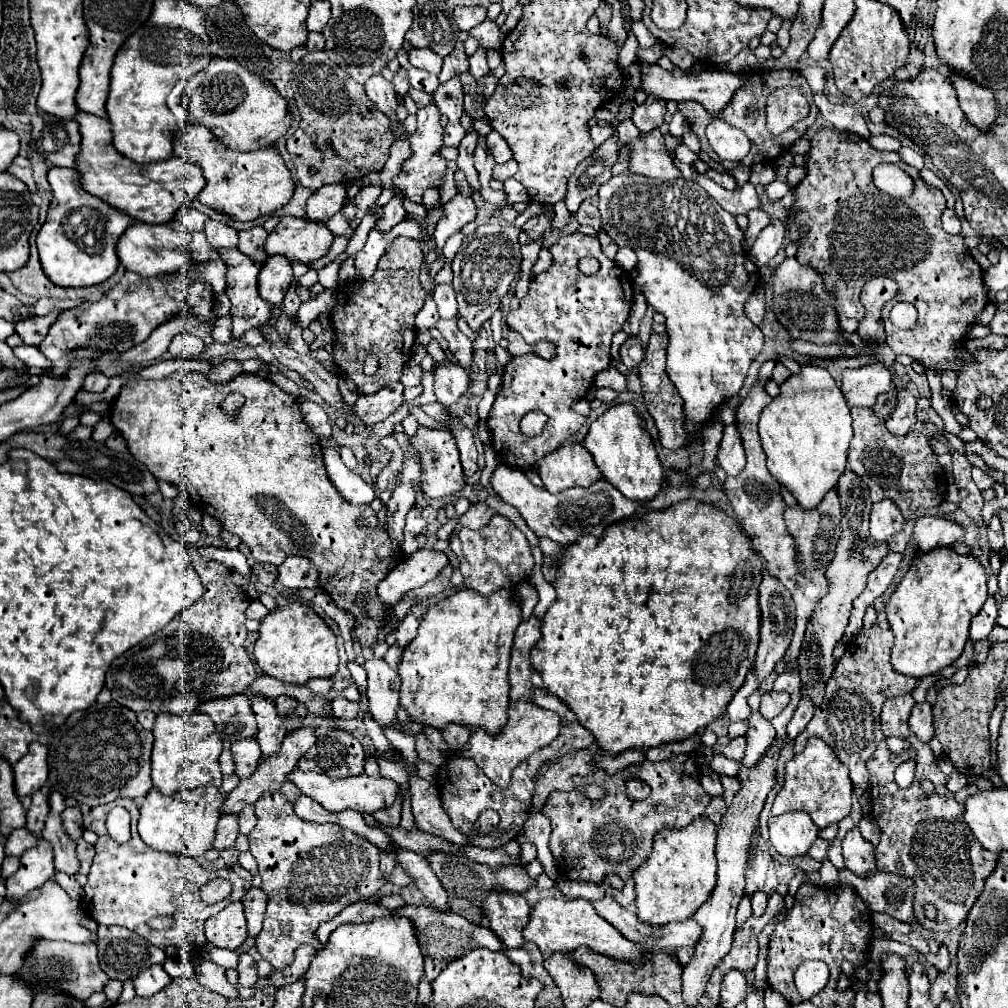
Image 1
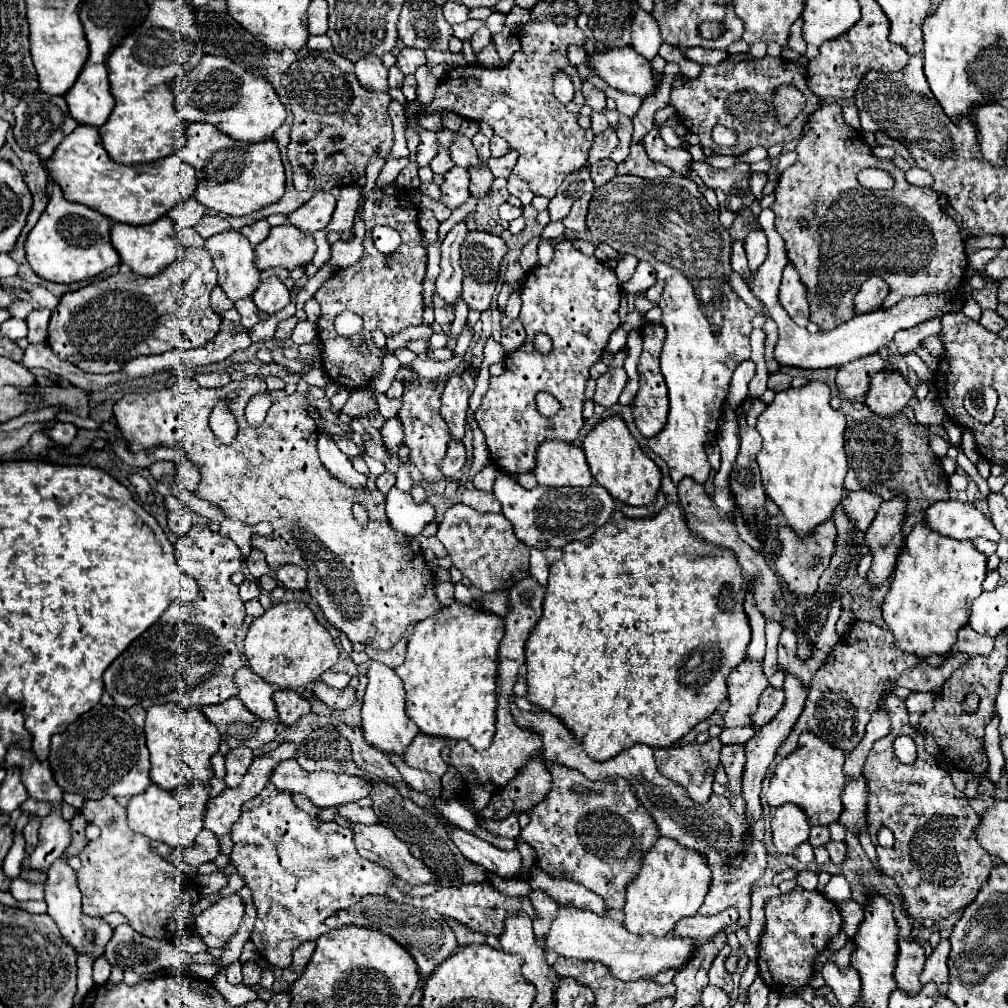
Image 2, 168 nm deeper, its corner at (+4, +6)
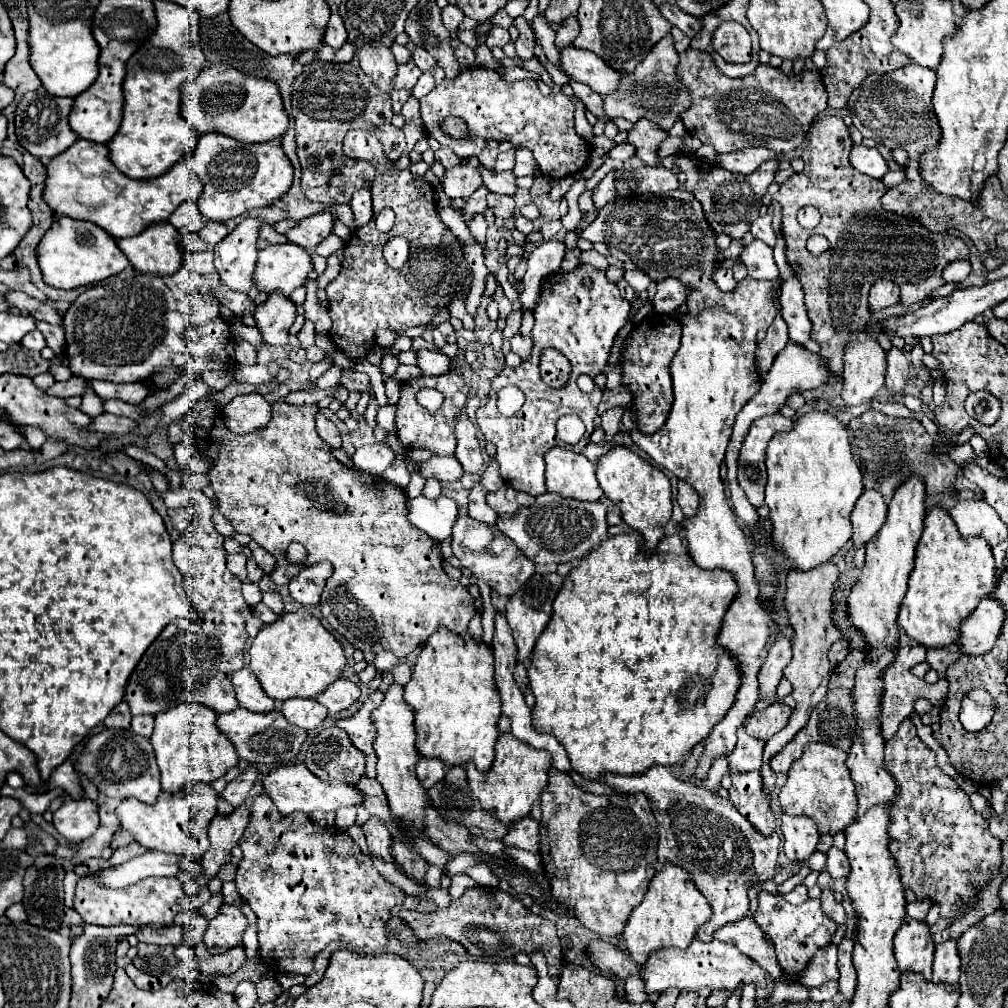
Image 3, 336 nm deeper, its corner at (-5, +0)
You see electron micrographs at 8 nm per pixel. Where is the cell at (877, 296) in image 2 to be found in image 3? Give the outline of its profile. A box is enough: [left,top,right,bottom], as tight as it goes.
[870,280,900,312]

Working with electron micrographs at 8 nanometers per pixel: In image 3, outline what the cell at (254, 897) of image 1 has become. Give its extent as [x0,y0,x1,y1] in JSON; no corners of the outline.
[200,946,246,976]

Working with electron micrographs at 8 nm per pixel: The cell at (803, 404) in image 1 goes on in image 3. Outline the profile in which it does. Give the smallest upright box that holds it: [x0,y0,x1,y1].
[766,410,862,570]

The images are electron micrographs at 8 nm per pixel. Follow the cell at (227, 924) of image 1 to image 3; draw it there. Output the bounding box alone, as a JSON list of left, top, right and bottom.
[204,904,248,954]

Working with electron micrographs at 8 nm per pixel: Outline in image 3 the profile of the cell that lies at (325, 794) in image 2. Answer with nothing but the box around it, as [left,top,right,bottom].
[262,764,362,816]

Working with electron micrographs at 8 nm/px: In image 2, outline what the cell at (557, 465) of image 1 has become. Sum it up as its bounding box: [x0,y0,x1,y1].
[535,440,593,486]

